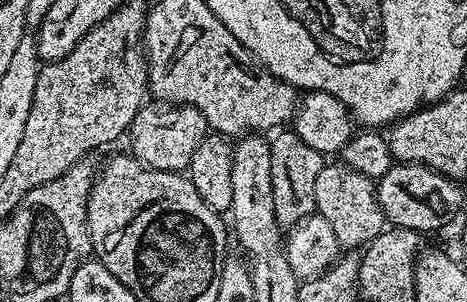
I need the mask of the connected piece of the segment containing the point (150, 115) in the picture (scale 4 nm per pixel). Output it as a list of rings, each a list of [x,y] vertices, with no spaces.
[[[145,104],[139,109],[131,125],[129,131],[131,147],[129,147],[129,150],[144,166],[150,166],[153,170],[183,172],[186,171],[187,166],[193,160],[193,152],[197,152],[197,144],[201,144],[201,140],[207,133],[209,133],[207,121],[201,112],[197,112],[197,108],[170,104]]]

